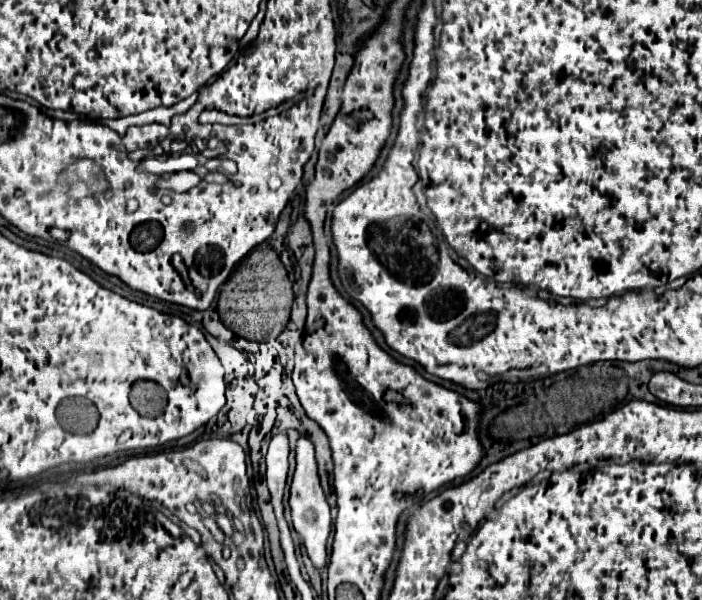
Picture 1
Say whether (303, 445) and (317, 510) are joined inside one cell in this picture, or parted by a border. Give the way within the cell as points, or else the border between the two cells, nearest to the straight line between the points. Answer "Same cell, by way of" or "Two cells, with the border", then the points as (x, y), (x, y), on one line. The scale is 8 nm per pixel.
Same cell, by way of (309, 478)

